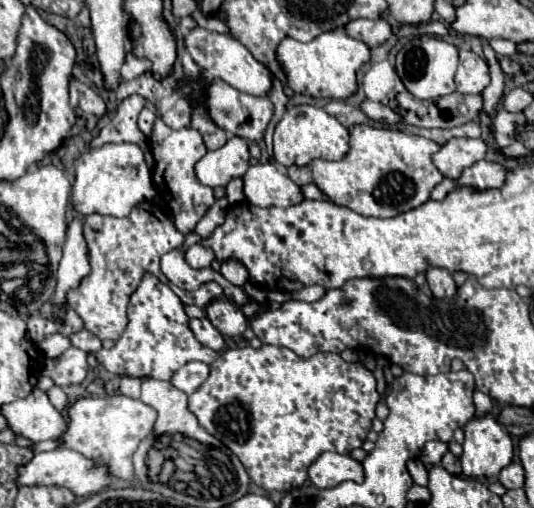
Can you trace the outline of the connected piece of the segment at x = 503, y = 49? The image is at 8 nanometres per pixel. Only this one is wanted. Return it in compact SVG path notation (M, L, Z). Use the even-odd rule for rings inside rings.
M490 40L490 46L498 56L514 56L516 54L516 44L510 40Z

